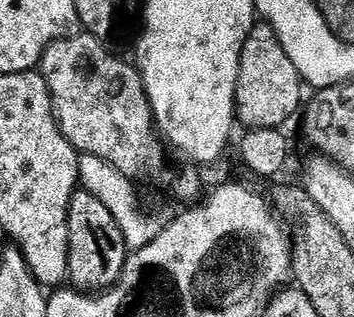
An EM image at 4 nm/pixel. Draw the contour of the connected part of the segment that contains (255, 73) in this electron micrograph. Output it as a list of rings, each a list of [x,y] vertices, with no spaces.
[[[257,22],[247,36],[240,56],[235,89],[237,122],[247,130],[283,128],[283,124],[301,108],[302,88],[300,73],[286,55],[276,33],[265,22]]]

